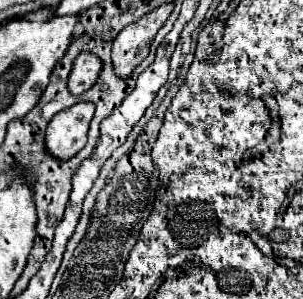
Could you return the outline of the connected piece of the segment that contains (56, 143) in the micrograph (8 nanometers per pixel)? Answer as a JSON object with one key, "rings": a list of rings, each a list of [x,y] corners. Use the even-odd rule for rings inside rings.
{"rings":[[[76,103],[58,113],[46,129],[46,153],[56,161],[68,161],[74,157],[86,145],[92,115],[92,103]]]}

